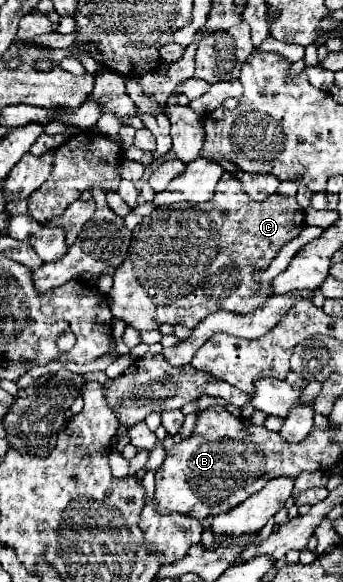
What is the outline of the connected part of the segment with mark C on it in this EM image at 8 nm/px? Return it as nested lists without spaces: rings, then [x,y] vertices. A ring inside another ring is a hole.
[[[225,171],[217,183],[213,198],[207,203],[207,211],[201,211],[189,203],[177,207],[157,207],[133,229],[131,249],[123,265],[113,273],[113,289],[109,293],[111,313],[121,317],[137,331],[159,329],[163,323],[195,329],[199,321],[219,309],[247,315],[273,295],[271,283],[255,281],[253,271],[265,271],[281,247],[301,235],[303,227],[305,211],[297,205],[295,197],[281,197],[273,193],[261,203],[253,201],[243,191],[241,181]]]

